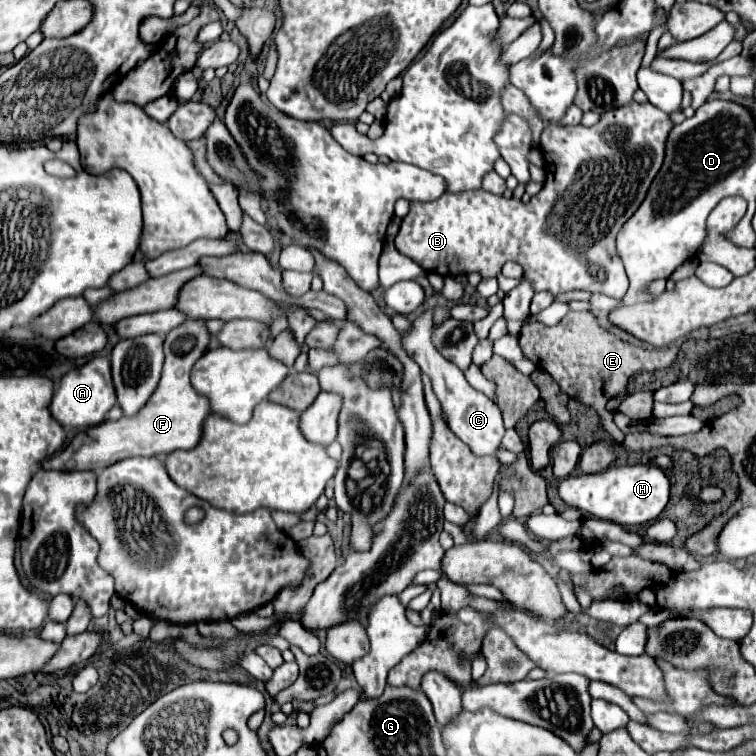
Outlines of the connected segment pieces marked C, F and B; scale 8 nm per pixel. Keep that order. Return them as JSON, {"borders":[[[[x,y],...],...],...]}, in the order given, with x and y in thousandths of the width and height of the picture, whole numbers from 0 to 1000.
{"borders":[[[[563,411],[558,419],[548,425],[548,433],[542,440],[534,443],[534,462],[540,470],[556,483],[558,493],[563,493],[571,501],[571,515],[585,536],[585,544],[593,554],[593,565],[630,599],[630,602],[651,602],[656,591],[661,589],[667,578],[667,562],[664,562],[664,549],[661,541],[635,517],[624,515],[619,504],[614,501],[614,493],[590,478],[571,456],[571,411]]],[[[249,422],[243,430],[228,435],[217,451],[220,478],[214,488],[214,501],[204,515],[201,528],[196,528],[196,536],[190,536],[190,541],[185,541],[185,546],[175,552],[159,552],[156,557],[138,557],[132,562],[124,562],[122,567],[106,570],[98,578],[101,589],[95,581],[77,602],[58,610],[56,618],[85,620],[85,612],[90,607],[98,607],[103,612],[101,620],[127,623],[177,602],[201,604],[228,599],[233,594],[259,591],[267,578],[267,560],[278,549],[278,533],[254,515],[251,488],[262,478],[262,472],[272,466],[275,448],[278,440],[272,435],[270,422]]],[[[841,134],[794,152],[794,160],[783,168],[725,165],[714,181],[722,239],[714,255],[698,269],[651,258],[640,250],[627,250],[624,255],[587,255],[569,269],[545,266],[540,284],[532,290],[521,324],[526,335],[542,340],[561,358],[579,361],[585,366],[619,364],[627,358],[635,361],[638,369],[659,366],[664,351],[669,345],[680,345],[690,351],[693,366],[701,372],[706,385],[728,385],[741,390],[770,382],[778,388],[799,388],[804,393],[823,396],[831,385],[831,366],[823,348],[815,343],[812,316],[817,303],[847,274],[865,231],[873,226],[881,184],[889,168],[892,163],[886,160],[884,149],[873,147],[862,136]]]]}

